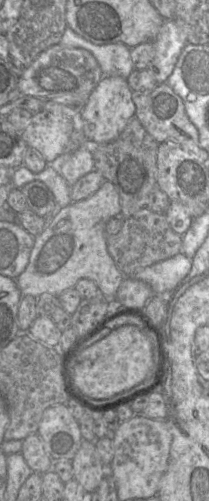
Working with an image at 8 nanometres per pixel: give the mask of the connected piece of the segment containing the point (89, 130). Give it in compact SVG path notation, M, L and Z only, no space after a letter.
M104 75L102 77L80 113L80 120L87 142L91 144L109 143L122 133L128 122L135 117L132 93L127 79L116 75Z

